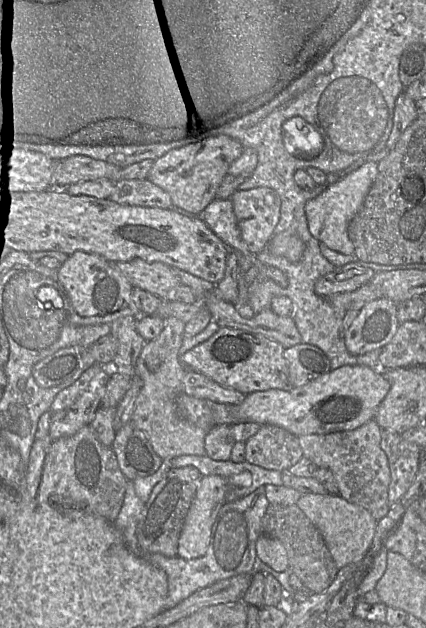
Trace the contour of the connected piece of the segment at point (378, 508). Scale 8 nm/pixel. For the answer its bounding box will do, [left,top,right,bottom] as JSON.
[298,420,390,521]

